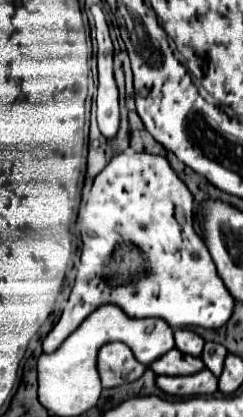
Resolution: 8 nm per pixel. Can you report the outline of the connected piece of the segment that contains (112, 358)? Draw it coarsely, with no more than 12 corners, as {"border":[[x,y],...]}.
{"border":[[124,343],[98,353],[102,387],[136,381],[144,365]]}

